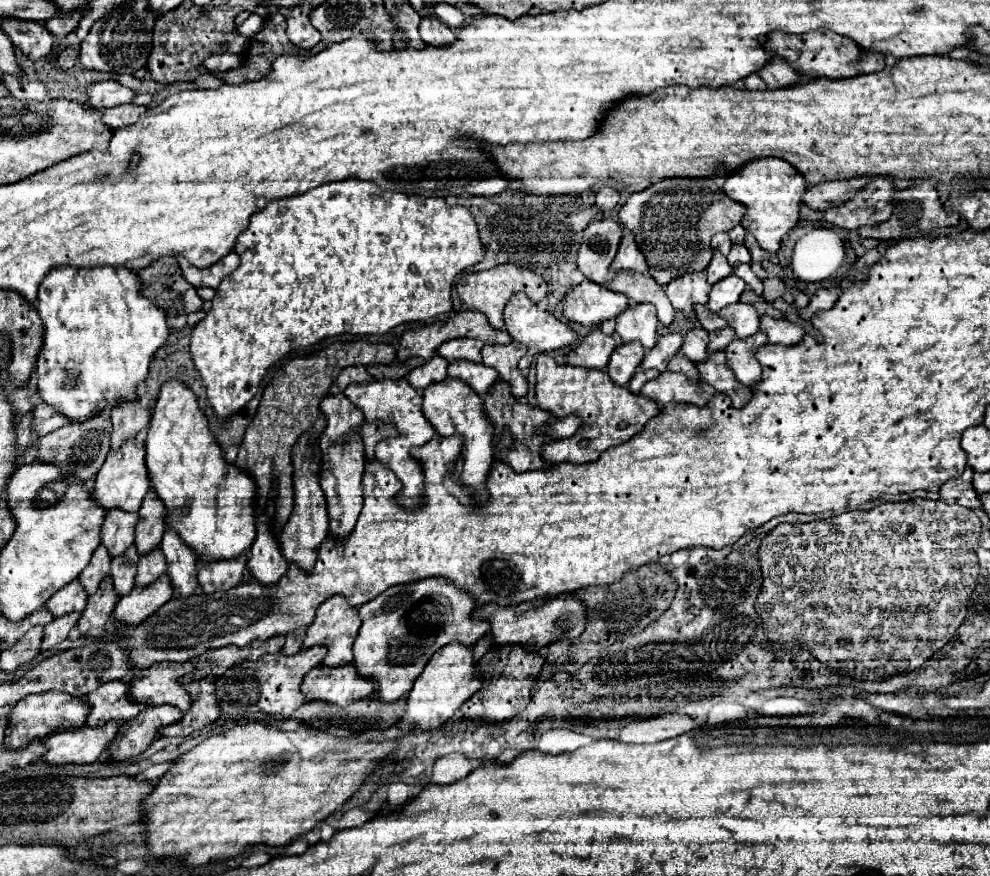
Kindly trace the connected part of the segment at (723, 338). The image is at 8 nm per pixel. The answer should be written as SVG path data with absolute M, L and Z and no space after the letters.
M723 328L723 330L715 330L715 332L711 332L709 334L709 346L707 346L707 352L711 354L711 352L717 352L717 350L725 350L727 348L727 344L735 338L735 332L733 332L733 328Z

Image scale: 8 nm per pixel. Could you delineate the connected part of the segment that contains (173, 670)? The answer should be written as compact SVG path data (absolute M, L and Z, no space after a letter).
M193 662L183 664L155 664L141 672L141 678L133 680L129 692L135 700L141 700L145 706L161 706L171 704L181 712L187 712L191 706L189 692L179 684L179 678L193 672Z

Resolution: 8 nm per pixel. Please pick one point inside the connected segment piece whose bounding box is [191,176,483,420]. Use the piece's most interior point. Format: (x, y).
(348, 257)

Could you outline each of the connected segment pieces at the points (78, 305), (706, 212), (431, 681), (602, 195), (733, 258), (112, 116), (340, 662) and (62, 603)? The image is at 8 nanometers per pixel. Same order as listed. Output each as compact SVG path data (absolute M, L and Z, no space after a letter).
M123 266L53 268L39 286L39 316L43 320L43 348L37 358L39 394L73 422L85 422L103 408L137 398L137 386L147 378L149 362L169 336L165 312L141 294L143 280Z
M647 188L631 194L623 206L621 222L629 228L637 240L637 246L647 258L649 274L661 284L669 284L673 278L685 272L701 272L709 266L713 250L709 248L711 236L717 232L729 232L745 216L745 206L735 204L723 192L717 194L689 194L689 192L657 192Z
M449 642L439 652L433 654L429 664L425 666L423 674L415 680L409 698L407 698L407 714L397 724L401 730L419 728L419 730L433 730L445 724L453 718L455 710L461 708L463 702L467 702L479 688L481 688L483 674L477 668L473 660L473 652L469 646L463 646L461 642Z
M605 186L595 194L595 204L601 212L609 212L619 204L619 198L621 198L619 190L615 190L613 186Z
M733 244L733 248L731 248L731 252L729 252L727 260L729 260L729 264L731 264L731 266L733 266L733 264L737 264L737 262L751 262L751 254L749 254L749 250L747 250L745 246Z
M123 104L123 106L113 106L103 112L103 122L109 124L109 128L121 128L133 124L147 108L145 106L135 106L135 104Z
M331 596L329 600L325 600L319 608L317 608L317 616L313 620L313 624L307 628L307 636L305 636L305 644L303 648L315 646L315 644L325 644L327 646L327 656L323 660L325 666L335 668L335 666L345 666L353 662L353 642L357 638L361 626L361 618L359 618L359 608L349 606L345 596Z
M79 580L69 582L65 588L61 588L61 592L55 592L45 602L45 606L51 610L55 618L65 616L69 612L83 612L85 604L87 604L87 592Z

